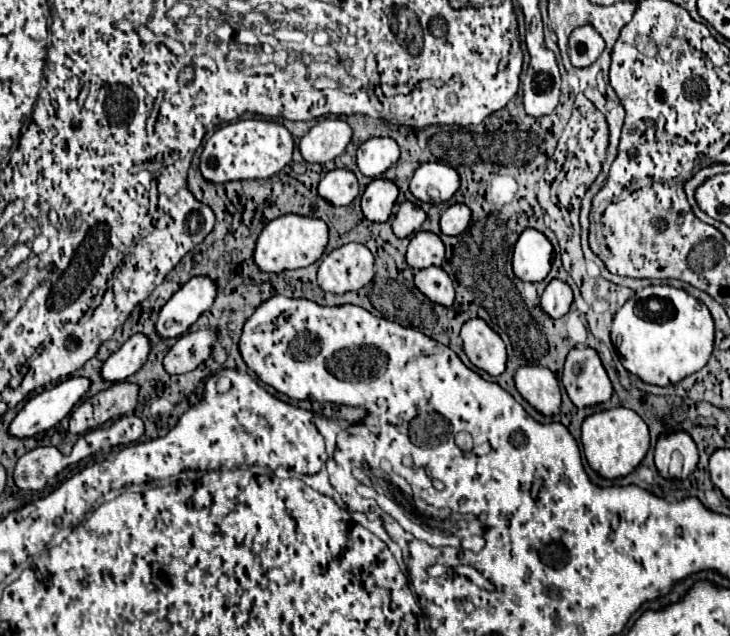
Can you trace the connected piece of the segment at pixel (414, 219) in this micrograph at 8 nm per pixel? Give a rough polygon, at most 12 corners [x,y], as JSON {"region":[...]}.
{"region":[[405,200],[393,218],[399,238],[413,236],[425,212]]}

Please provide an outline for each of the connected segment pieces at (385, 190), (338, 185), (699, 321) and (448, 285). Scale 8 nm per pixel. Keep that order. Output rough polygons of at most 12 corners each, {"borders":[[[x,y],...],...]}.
{"borders":[[[369,182],[361,196],[367,220],[385,222],[399,196],[395,182]],[[331,170],[319,194],[333,206],[347,206],[359,194],[351,170]],[[685,290],[629,298],[611,340],[623,366],[671,386],[713,352],[713,316]],[[443,268],[415,272],[415,286],[435,304],[451,306],[453,282]]]}

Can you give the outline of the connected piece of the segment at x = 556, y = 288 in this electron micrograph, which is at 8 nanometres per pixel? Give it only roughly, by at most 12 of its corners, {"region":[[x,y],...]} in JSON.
{"region":[[551,280],[541,294],[541,308],[551,318],[569,312],[573,290]]}

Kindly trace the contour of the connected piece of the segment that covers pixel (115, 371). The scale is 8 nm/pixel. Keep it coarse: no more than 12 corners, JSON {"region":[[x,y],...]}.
{"region":[[133,334],[109,360],[101,374],[121,382],[147,360],[151,344]]}

